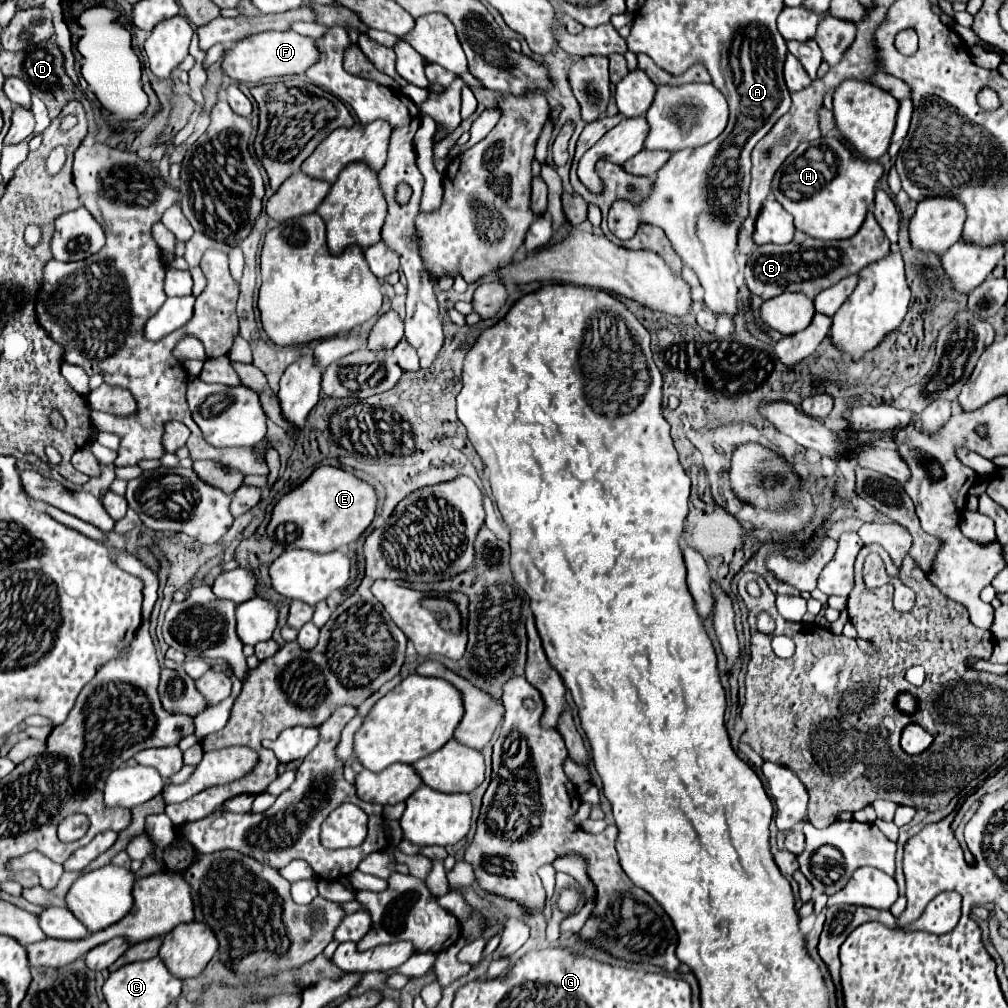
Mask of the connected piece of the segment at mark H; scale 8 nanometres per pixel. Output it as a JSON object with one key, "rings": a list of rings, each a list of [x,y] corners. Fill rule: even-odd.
{"rings":[[[825,136],[799,144],[775,172],[771,190],[775,200],[795,218],[797,230],[811,238],[845,240],[861,228],[881,176],[881,164],[855,158],[841,140]]]}

